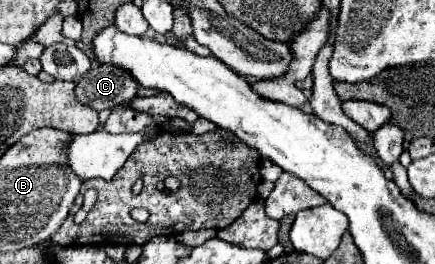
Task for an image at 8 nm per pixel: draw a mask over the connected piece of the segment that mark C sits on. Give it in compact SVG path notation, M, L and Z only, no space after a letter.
M95 65L75 85L75 95L95 111L113 109L137 97L139 83L117 65Z

